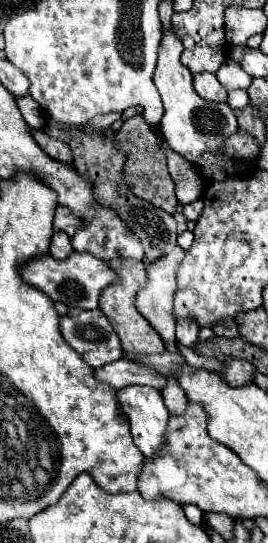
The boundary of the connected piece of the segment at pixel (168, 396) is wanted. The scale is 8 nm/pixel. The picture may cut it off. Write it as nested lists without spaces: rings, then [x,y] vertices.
[[[167,381],[167,389],[161,393],[171,415],[179,415],[185,411],[187,397],[185,397],[185,391],[179,387],[179,381]]]

